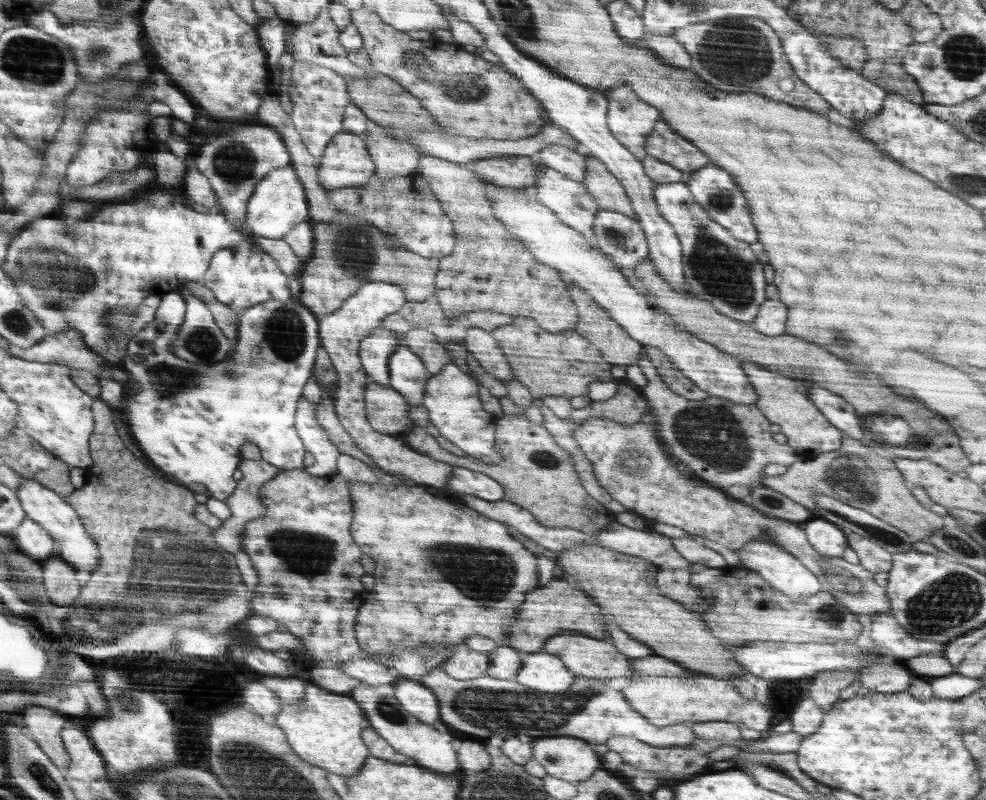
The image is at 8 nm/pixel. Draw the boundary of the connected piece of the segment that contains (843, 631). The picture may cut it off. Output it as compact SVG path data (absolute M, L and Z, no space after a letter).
M744 566L710 568L692 574L691 582L696 586L710 589L715 597L712 608L706 614L701 614L700 619L710 628L712 633L726 642L729 646L741 645L751 642L779 642L779 643L812 643L834 644L836 642L855 642L862 632L863 622L856 618L848 608L832 596L829 592L820 590L807 600L794 602L783 592L770 586L757 572Z

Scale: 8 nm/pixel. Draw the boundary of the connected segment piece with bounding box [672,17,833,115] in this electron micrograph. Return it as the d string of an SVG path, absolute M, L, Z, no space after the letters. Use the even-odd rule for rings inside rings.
M731 17L721 18L720 20L707 20L706 22L697 22L684 28L676 29L672 36L682 43L688 54L690 54L690 69L699 75L704 82L724 92L756 93L772 100L788 102L792 106L806 109L819 115L826 114L833 108L823 95L818 94L795 73L795 69L783 49L782 39L771 26L768 26L767 22L764 22L764 19Z

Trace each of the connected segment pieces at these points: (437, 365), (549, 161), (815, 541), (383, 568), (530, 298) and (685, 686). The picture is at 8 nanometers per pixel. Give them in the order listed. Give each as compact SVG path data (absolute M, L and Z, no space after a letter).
M415 329L407 332L403 343L412 353L422 359L426 371L431 376L441 373L440 368L443 371L454 362L453 355L448 356L448 352L436 342L436 336L432 334L432 331Z
M548 145L537 154L541 164L565 174L577 183L586 182L588 158L585 151L562 145Z
M810 520L806 527L807 537L811 541L811 545L815 547L819 553L826 558L840 558L844 549L848 547L847 536L842 532L839 526L828 520Z
M349 480L351 486L351 499L354 514L350 532L353 541L368 554L375 562L374 572L371 574L375 578L373 593L368 595L367 601L363 602L359 610L359 619L355 622L355 630L360 647L364 652L387 652L388 650L397 650L397 648L408 648L414 650L421 645L432 644L461 644L465 638L471 634L480 634L493 639L498 645L509 633L509 626L518 618L518 610L522 608L526 594L536 588L538 584L538 568L536 568L536 556L524 548L518 540L510 536L508 528L504 523L496 519L488 518L487 515L480 514L472 507L466 506L461 499L448 492L448 490L439 490L430 485L393 485L385 482L358 482Z
M424 154L416 174L427 180L428 186L441 202L445 215L453 222L455 230L455 247L448 256L439 259L439 272L435 278L435 295L439 298L443 313L448 318L458 318L461 314L475 313L478 310L496 311L500 314L532 317L543 330L552 331L554 334L562 331L573 332L578 325L579 314L576 306L572 304L573 299L570 300L572 294L564 275L555 267L546 266L537 260L520 239L496 220L489 198L484 194L485 186L472 168Z
M689 671L687 677L640 677L632 678L630 685L622 691L633 707L653 725L668 726L683 722L697 723L726 721L740 724L752 730L766 730L770 716L768 710L757 699L748 700L738 691L734 683L724 679Z

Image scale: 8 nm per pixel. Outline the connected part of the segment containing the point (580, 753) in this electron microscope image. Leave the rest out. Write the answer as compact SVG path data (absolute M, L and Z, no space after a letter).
M560 736L560 738L534 739L533 742L533 758L544 767L548 775L563 778L568 782L579 783L580 781L587 781L602 768L601 754L594 751L593 745L584 739Z

